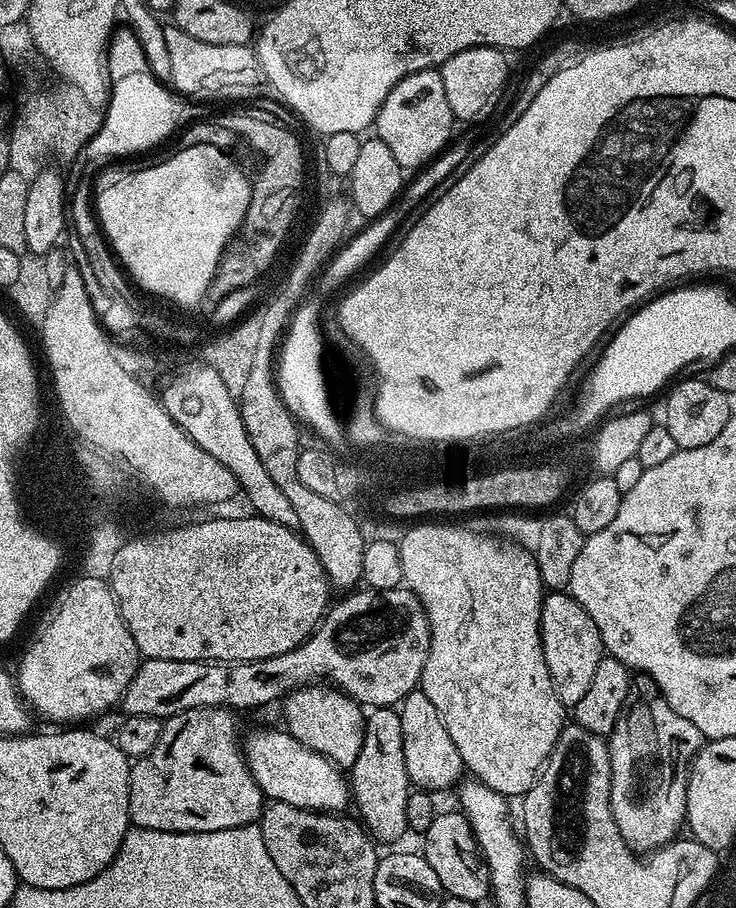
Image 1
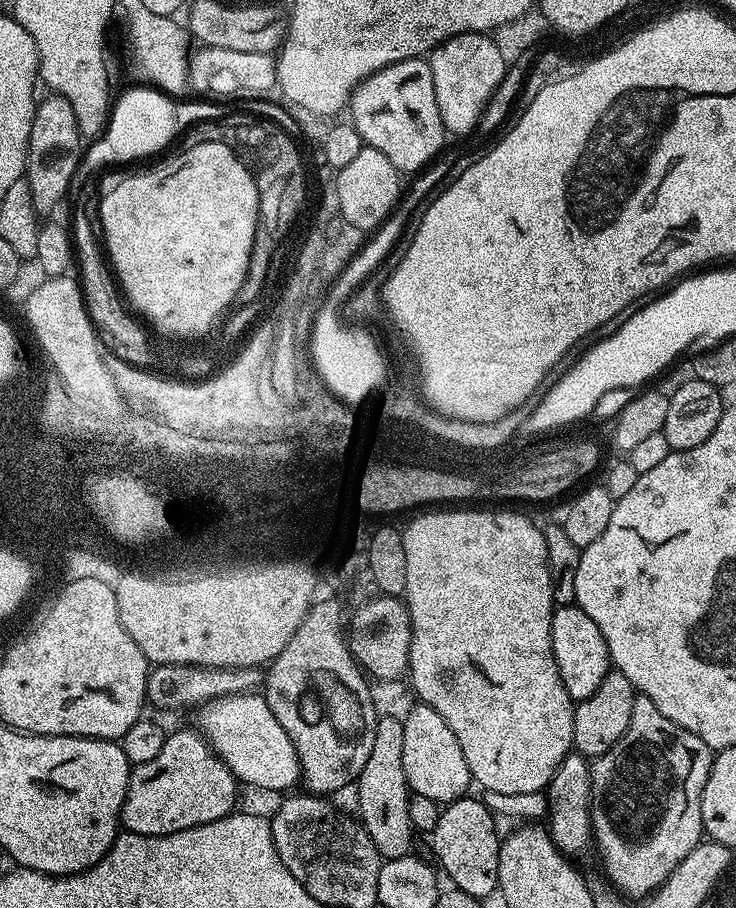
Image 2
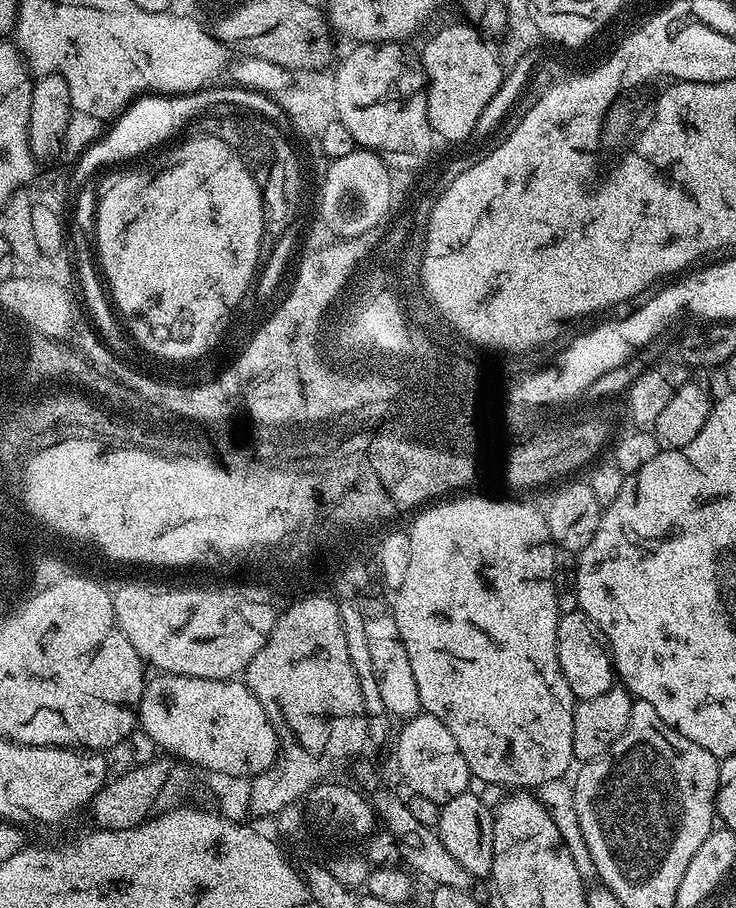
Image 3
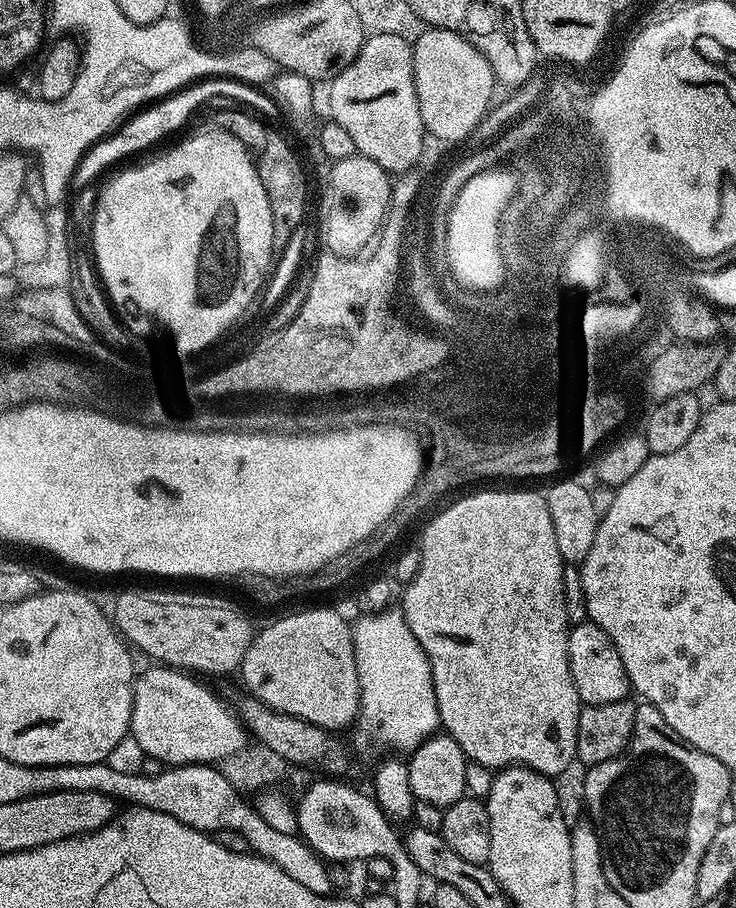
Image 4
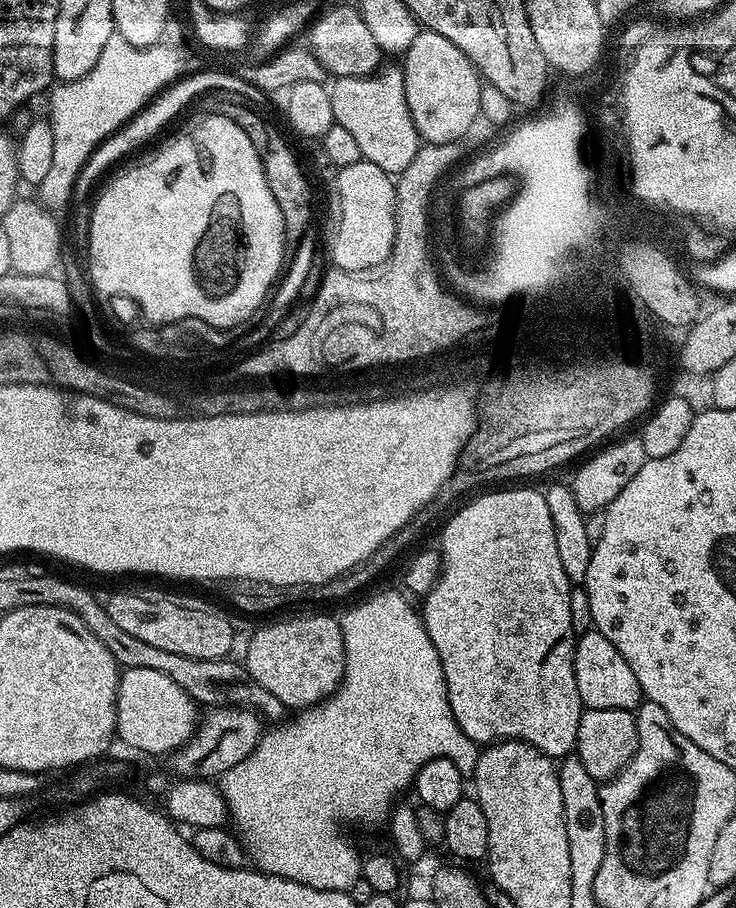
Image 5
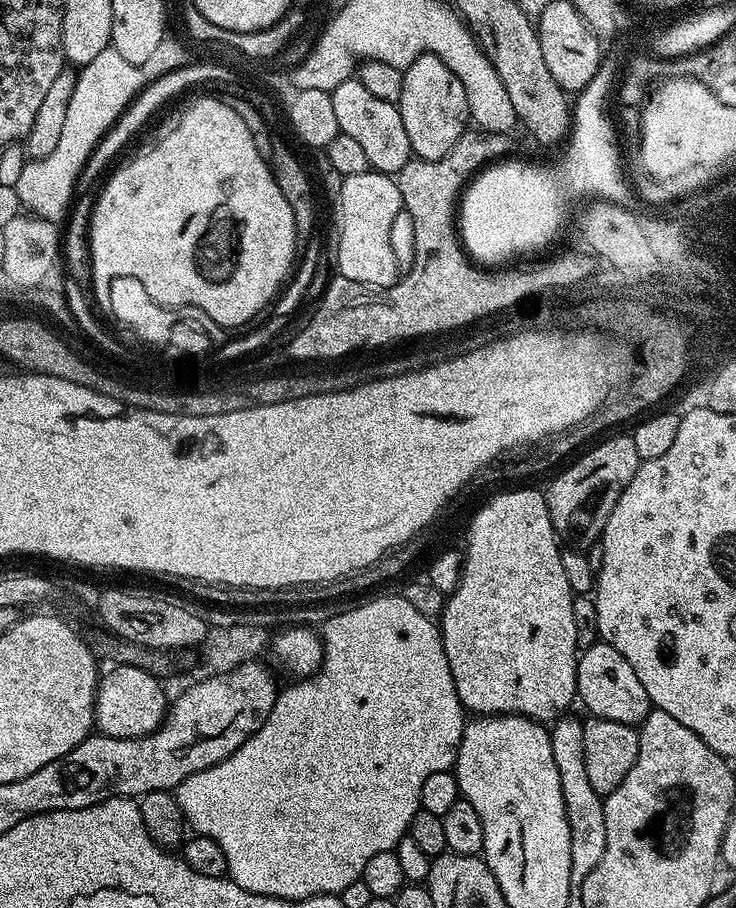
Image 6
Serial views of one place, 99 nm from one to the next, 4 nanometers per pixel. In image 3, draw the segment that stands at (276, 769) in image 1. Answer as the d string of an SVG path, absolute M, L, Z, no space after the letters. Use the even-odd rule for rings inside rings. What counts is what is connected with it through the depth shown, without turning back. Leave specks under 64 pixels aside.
M156 674L145 683L144 693L140 699L140 707L138 709L138 724L146 734L150 736L156 743L157 749L161 753L167 754L169 757L182 760L189 766L195 766L197 769L204 768L205 773L218 771L219 773L232 774L253 778L260 776L269 771L272 763L275 765L278 760L278 737L276 735L275 726L271 724L263 710L262 705L258 702L258 698L254 696L244 682L233 678L231 680L207 680L206 678L190 678L189 676L170 676L167 674Z

